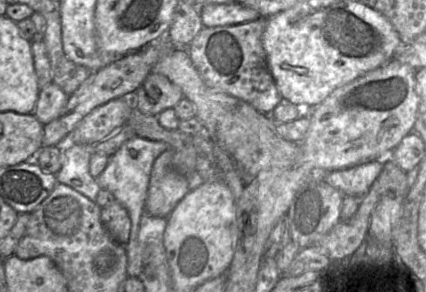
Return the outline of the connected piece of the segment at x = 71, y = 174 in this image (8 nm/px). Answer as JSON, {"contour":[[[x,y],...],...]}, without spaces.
{"contour":[[[65,143],[63,148],[63,162],[56,174],[57,183],[69,186],[91,201],[96,200],[101,186],[89,172],[89,161],[92,147],[81,144]]]}

